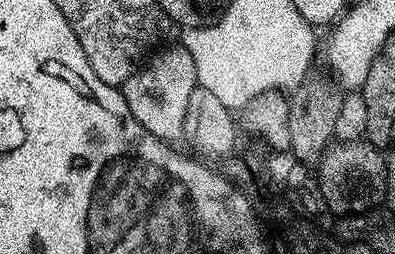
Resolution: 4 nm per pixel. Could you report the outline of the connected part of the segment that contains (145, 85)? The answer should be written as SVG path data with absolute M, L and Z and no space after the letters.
M172 45L169 49L164 49L160 54L157 55L156 58L153 59L149 65L141 64L139 68L137 68L134 72L131 73L126 80L124 80L124 84L122 86L122 92L124 94L124 98L126 99L126 103L130 107L130 111L132 112L132 117L134 119L138 119L138 123L142 123L142 127L146 127L146 131L150 131L154 134L154 136L160 138L162 141L166 141L169 143L175 142L175 137L178 138L183 134L184 131L184 120L186 119L186 103L190 99L190 95L193 90L197 88L198 82L196 79L196 64L194 63L194 59L192 58L192 50L191 48L185 47L184 49L180 45Z

